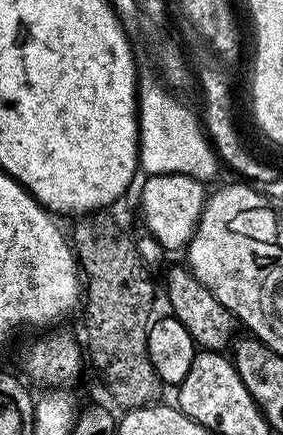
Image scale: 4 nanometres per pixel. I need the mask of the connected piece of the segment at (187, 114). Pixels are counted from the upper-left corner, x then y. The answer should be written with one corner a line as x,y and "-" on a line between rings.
156,80
155,83
151,86
146,86
143,81
140,81
137,86
137,105
139,108
139,168
144,175
150,176
153,174
184,174
185,176
193,176
200,180
208,180
214,176
218,170
221,170
221,163
215,153
214,146
211,145
204,127
201,125
200,119
197,117
196,111
195,114
187,106
182,106
178,102
179,99
167,86
164,85
162,81

